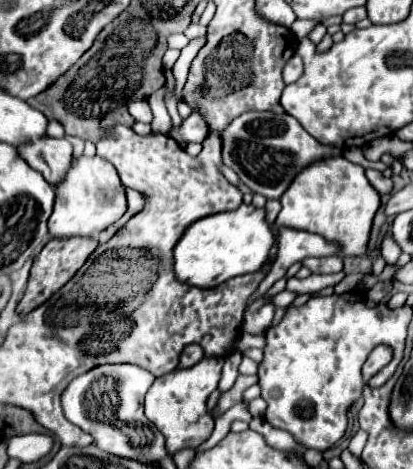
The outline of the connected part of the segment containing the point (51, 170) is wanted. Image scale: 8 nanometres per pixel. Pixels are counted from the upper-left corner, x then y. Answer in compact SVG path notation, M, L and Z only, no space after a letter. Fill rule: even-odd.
M40 137L36 141L26 141L16 145L20 157L48 183L58 183L68 165L72 163L72 145L66 139Z

